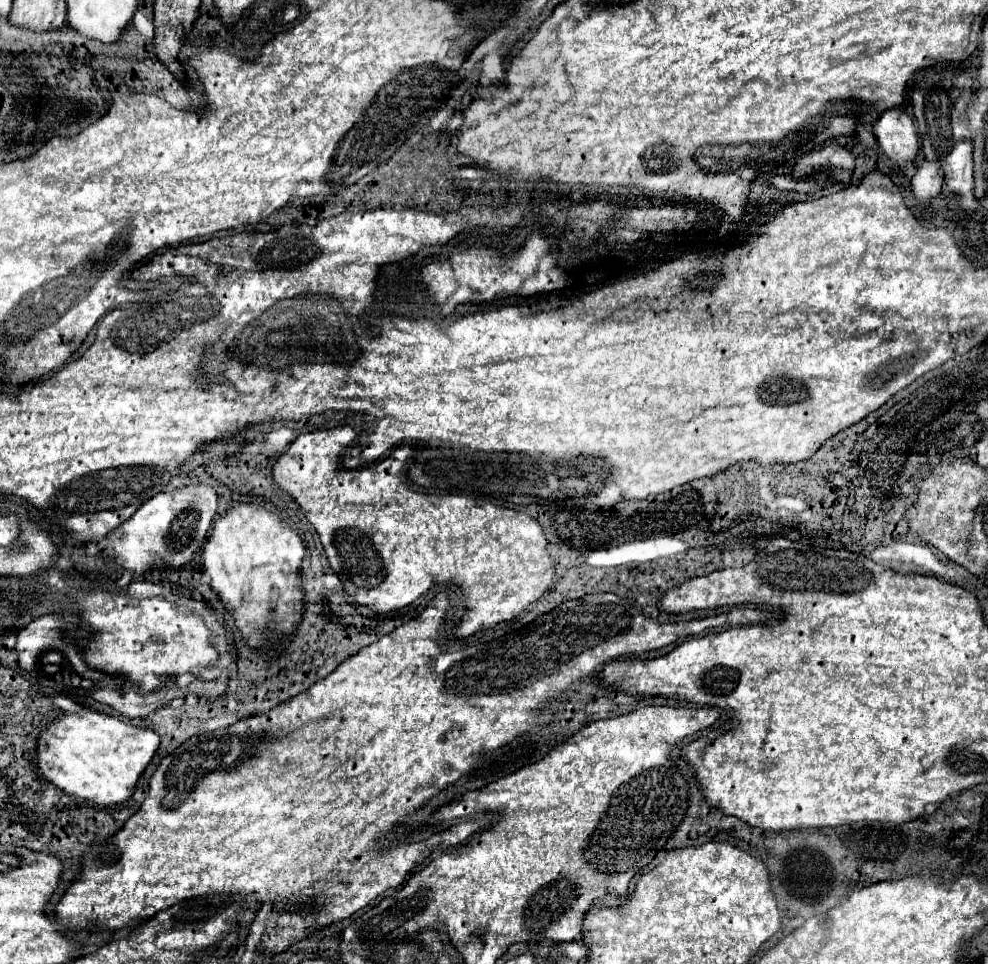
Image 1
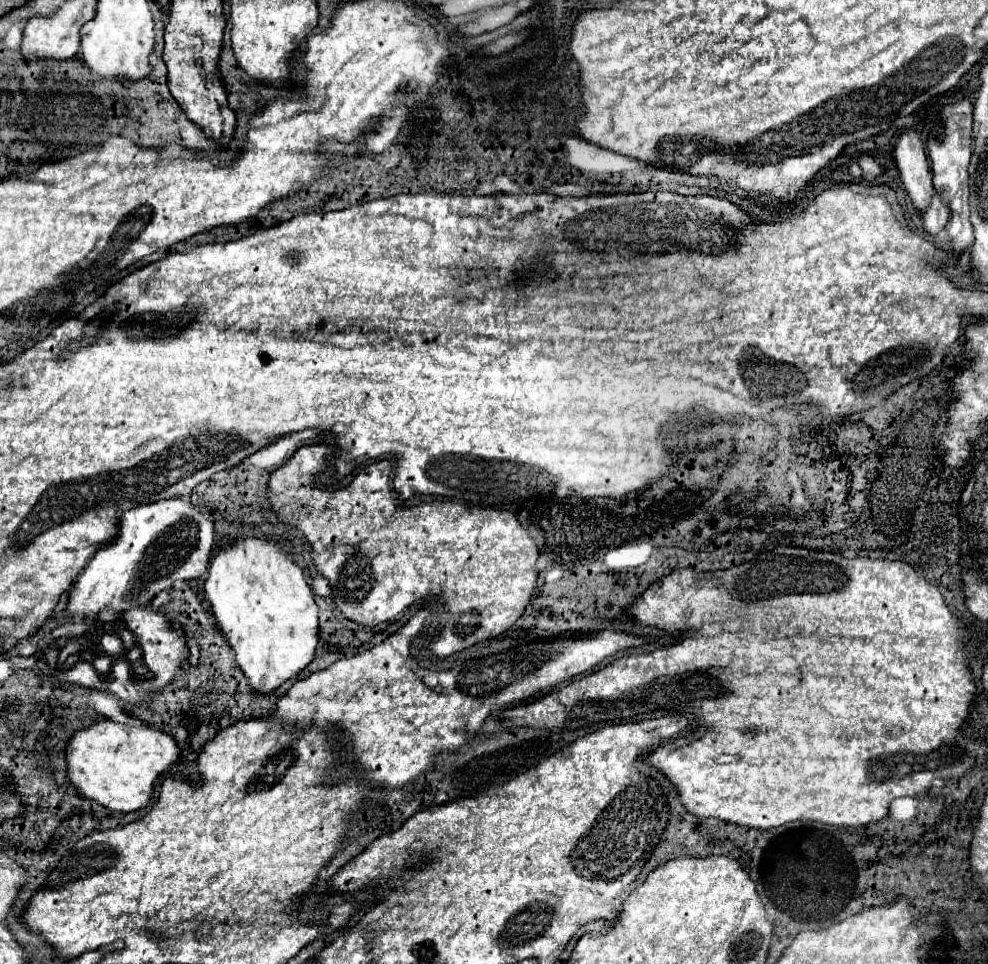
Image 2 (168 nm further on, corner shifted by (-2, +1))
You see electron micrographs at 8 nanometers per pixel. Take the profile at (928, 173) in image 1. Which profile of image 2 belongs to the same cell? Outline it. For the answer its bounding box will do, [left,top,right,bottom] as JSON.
[922,192,948,236]

